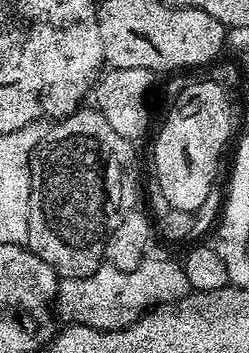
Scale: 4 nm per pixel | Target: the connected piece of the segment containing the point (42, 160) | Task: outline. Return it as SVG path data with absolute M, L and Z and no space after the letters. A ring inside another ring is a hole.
M81 106L72 115L53 122L49 131L40 136L36 150L32 152L32 188L28 206L27 248L46 265L53 267L60 279L90 277L105 262L106 241L114 229L131 211L137 210L136 194L141 194L140 167L136 164L133 140L114 133L114 129L102 117L99 109Z

